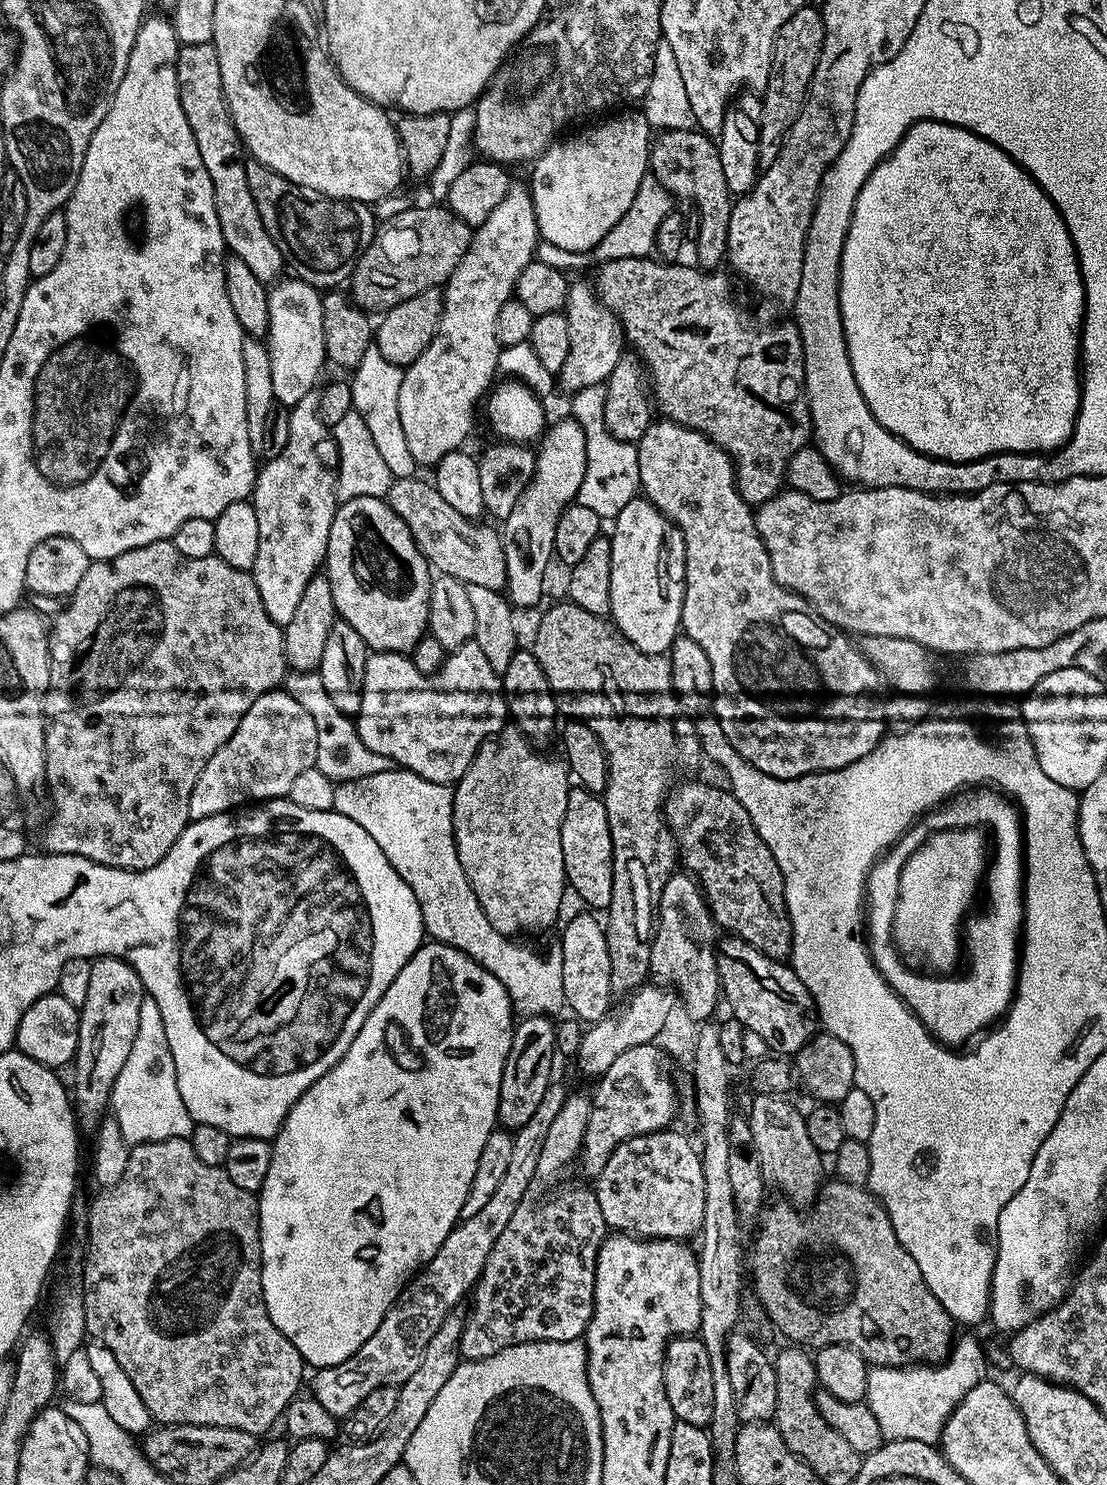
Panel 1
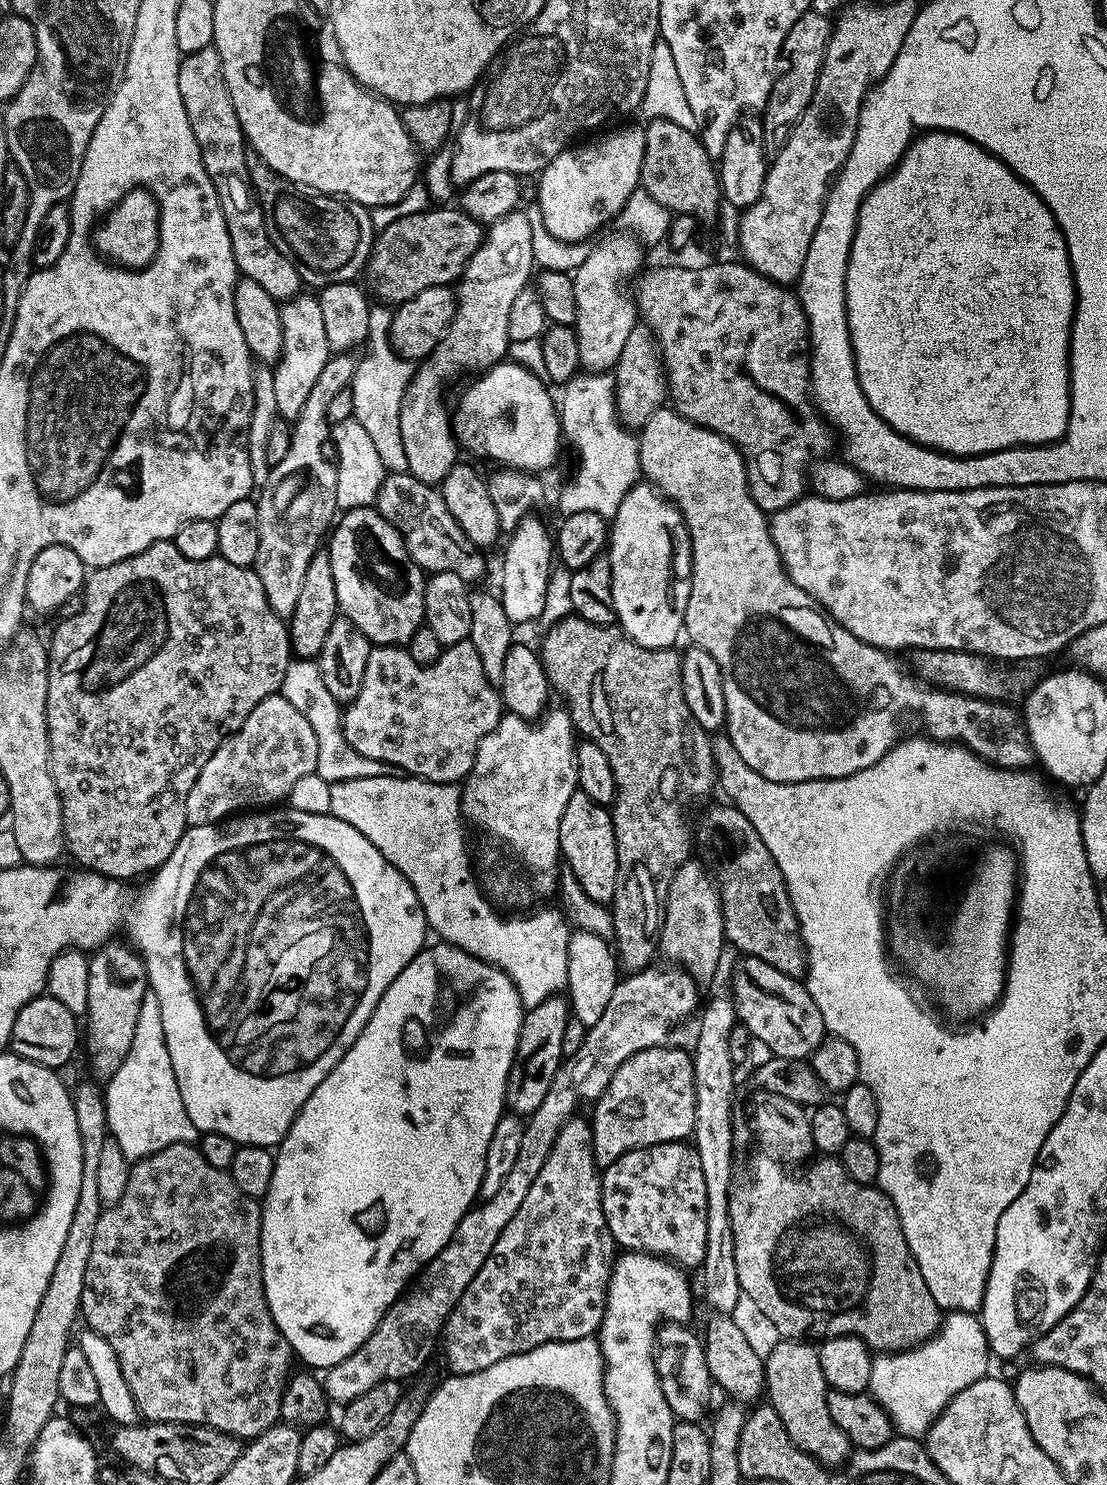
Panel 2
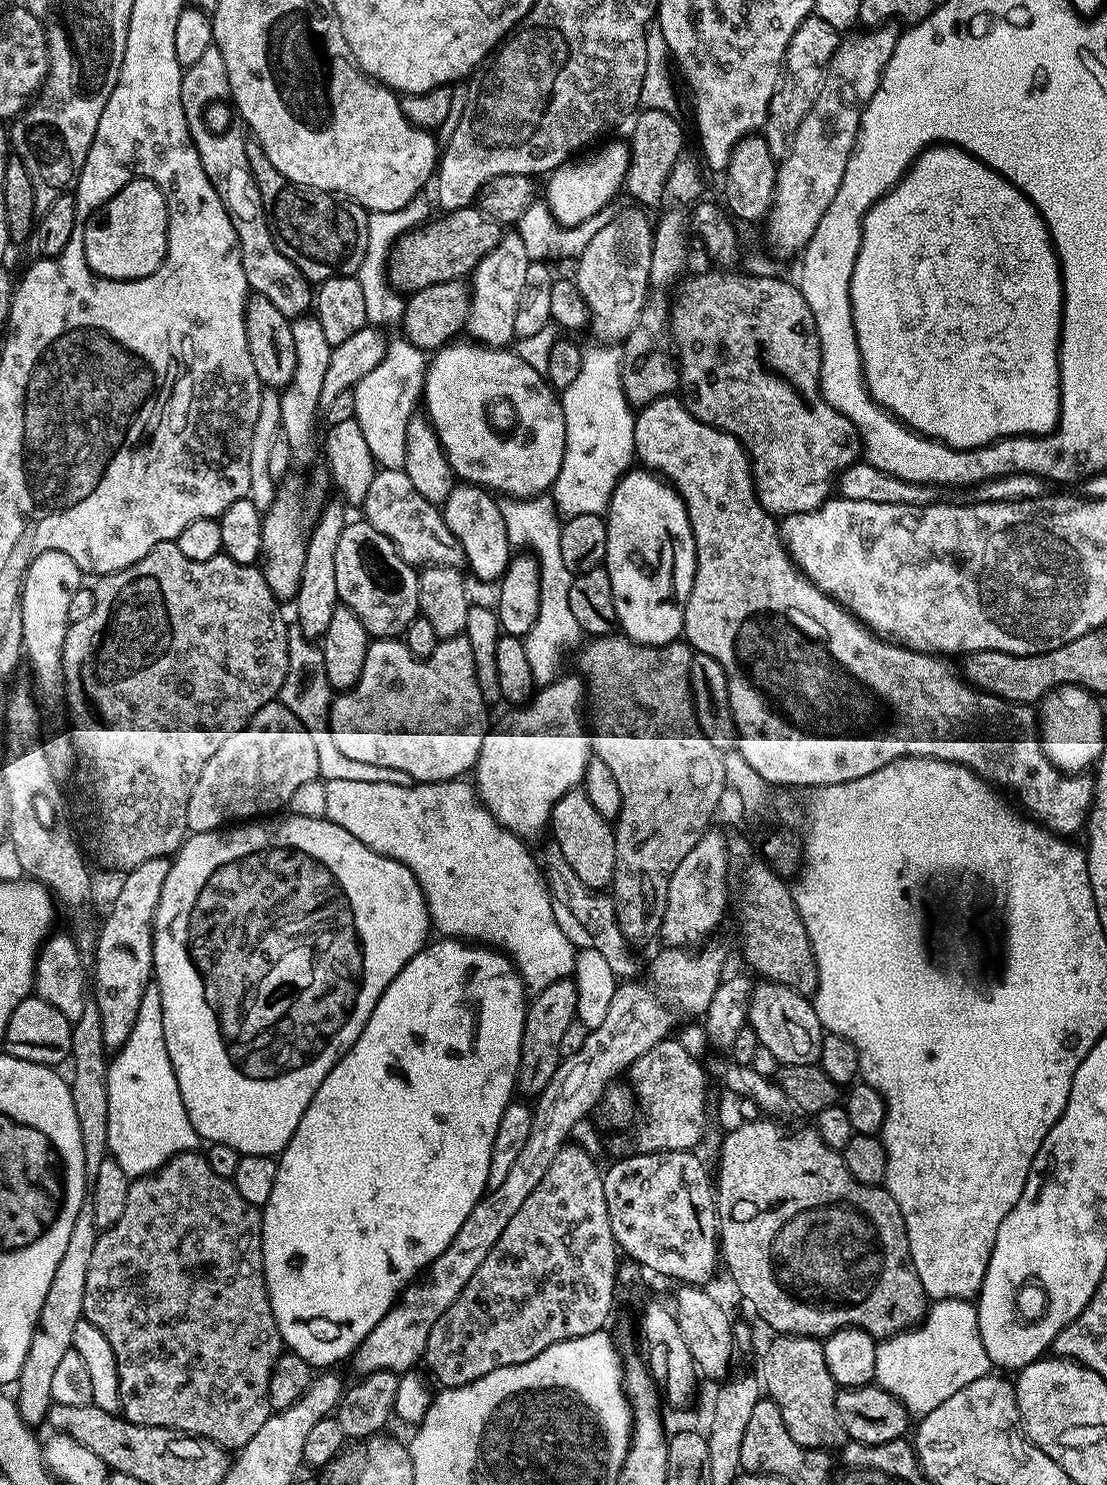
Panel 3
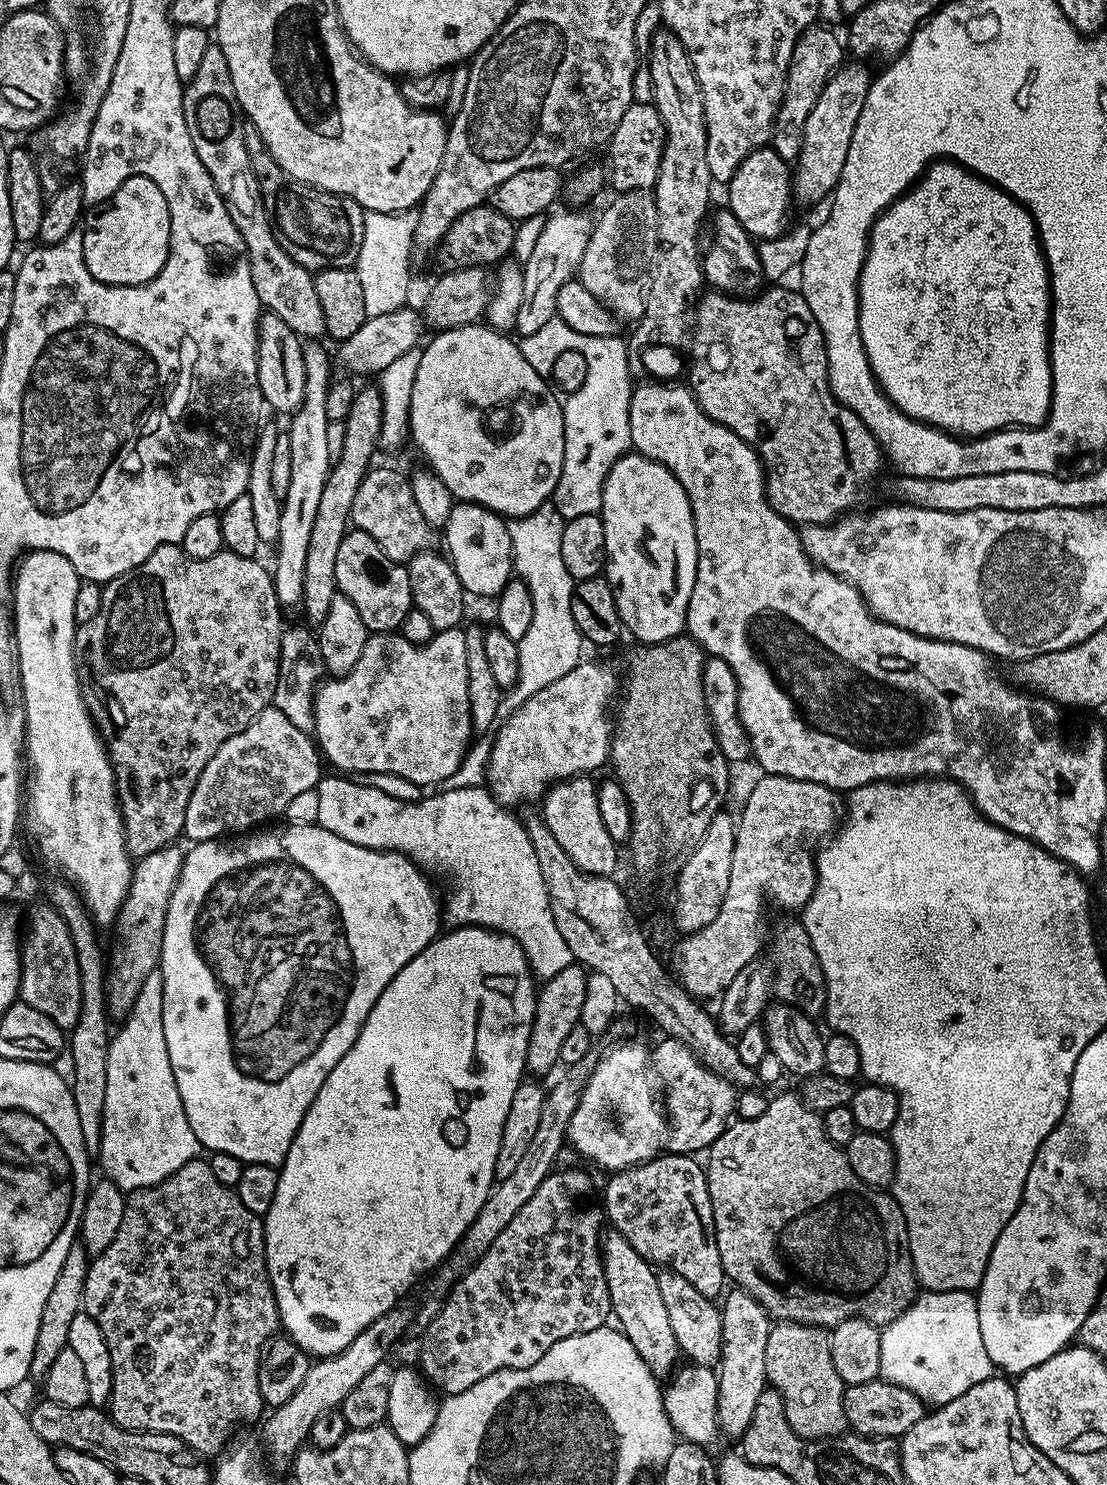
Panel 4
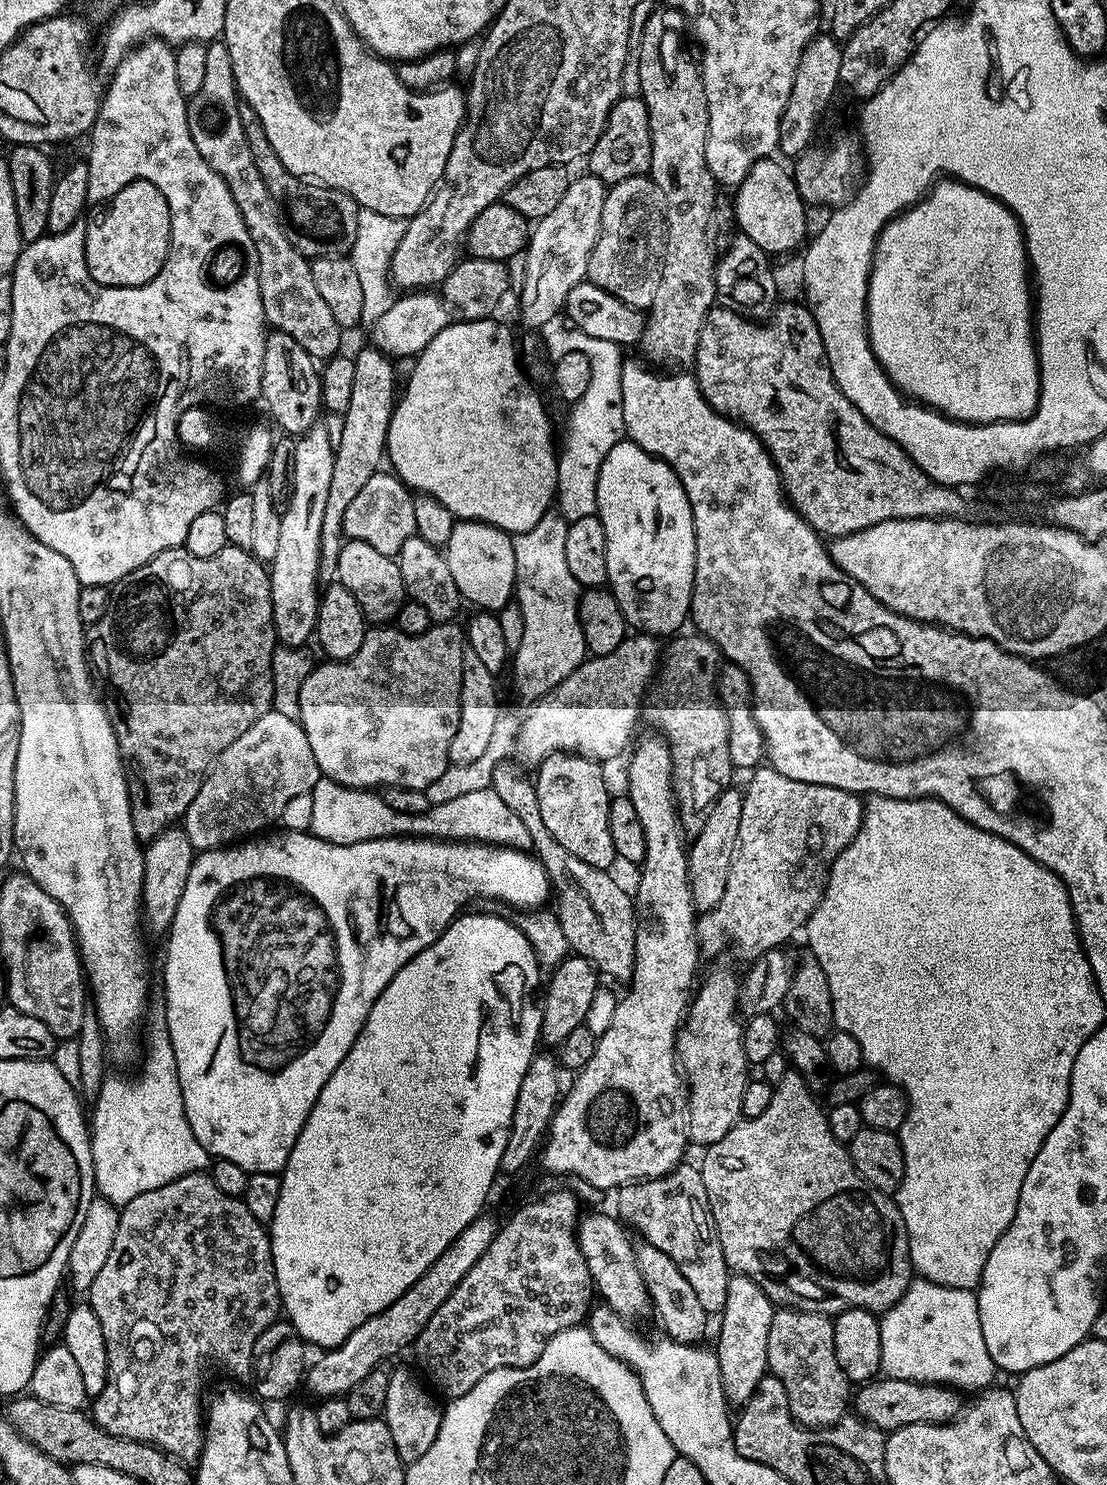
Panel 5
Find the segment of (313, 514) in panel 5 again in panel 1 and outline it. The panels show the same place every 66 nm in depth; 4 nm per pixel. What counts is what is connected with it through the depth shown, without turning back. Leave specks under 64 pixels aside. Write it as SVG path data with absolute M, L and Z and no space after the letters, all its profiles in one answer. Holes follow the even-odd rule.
M299 278L288 279L275 281L268 289L270 326L266 343L270 354L270 375L274 381L274 398L276 403L290 409L321 383L320 371L323 370L324 364L326 365L326 357L321 289Z

